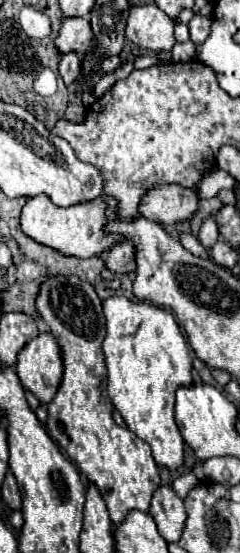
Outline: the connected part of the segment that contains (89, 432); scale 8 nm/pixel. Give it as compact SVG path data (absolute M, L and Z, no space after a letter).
M55 275L41 283L39 295L37 295L37 311L41 319L47 323L49 333L57 339L61 347L61 361L63 361L63 379L57 395L47 405L47 433L51 439L59 445L59 449L79 467L79 471L85 473L89 481L93 481L109 509L109 517L113 525L119 525L127 511L139 509L147 511L151 503L151 495L155 487L159 485L159 471L155 459L151 459L151 447L139 439L133 431L127 427L119 427L113 421L113 403L105 391L105 377L107 369L103 363L103 351L101 343L105 339L105 317L101 309L101 299L97 297L91 283L81 281L77 275Z

